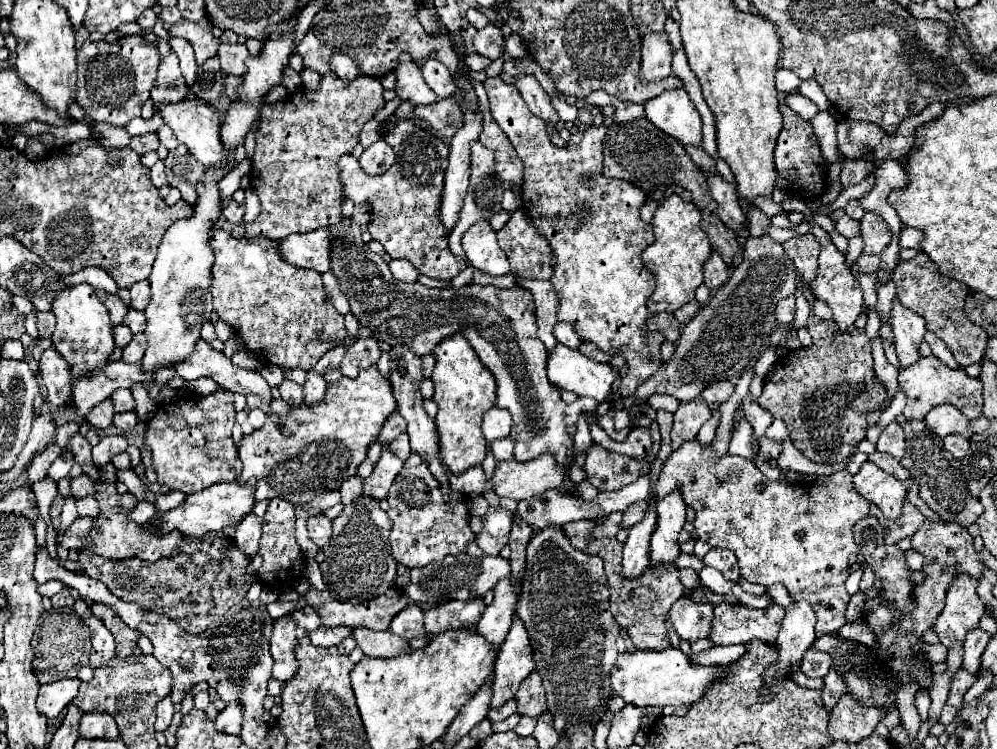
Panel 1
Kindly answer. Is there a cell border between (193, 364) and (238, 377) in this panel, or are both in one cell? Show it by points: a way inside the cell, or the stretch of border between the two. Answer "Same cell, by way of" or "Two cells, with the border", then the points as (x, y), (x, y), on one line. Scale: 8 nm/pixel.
Same cell, by way of (216, 365)

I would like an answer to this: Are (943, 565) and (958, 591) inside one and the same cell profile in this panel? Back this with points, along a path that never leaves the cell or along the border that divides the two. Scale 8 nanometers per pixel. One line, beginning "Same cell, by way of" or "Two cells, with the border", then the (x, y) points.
Two cells, with the border (933, 627), (937, 616), (941, 614), (944, 608), (947, 590), (953, 578), (959, 574), (968, 574), (977, 581)

